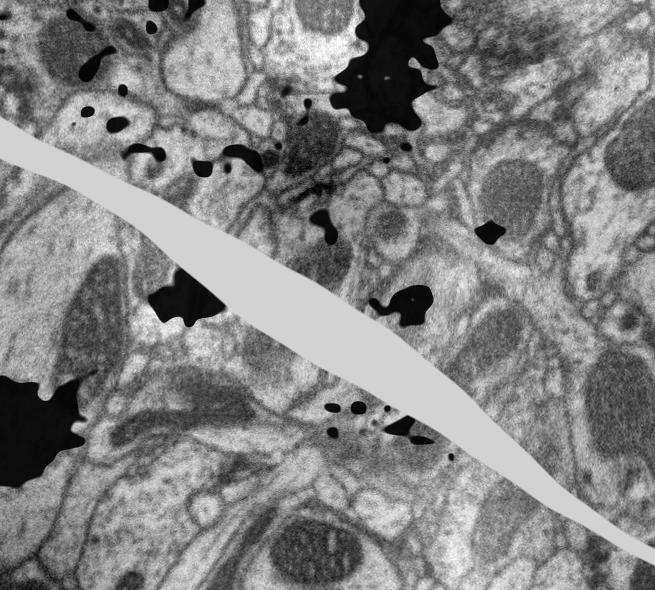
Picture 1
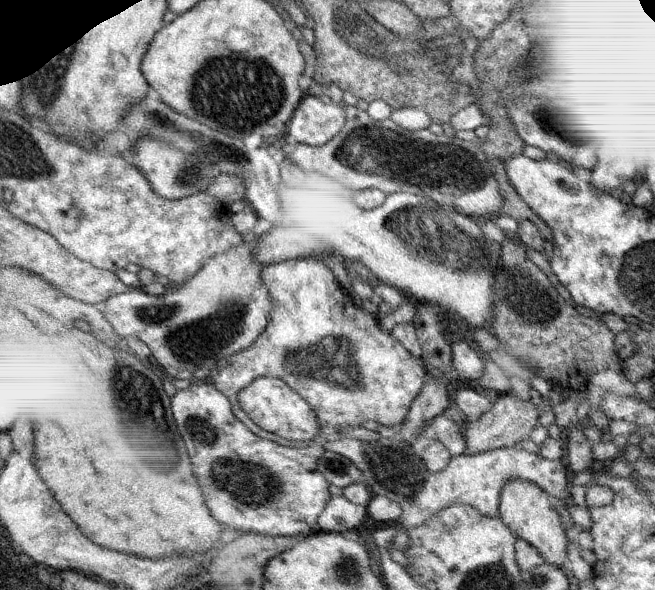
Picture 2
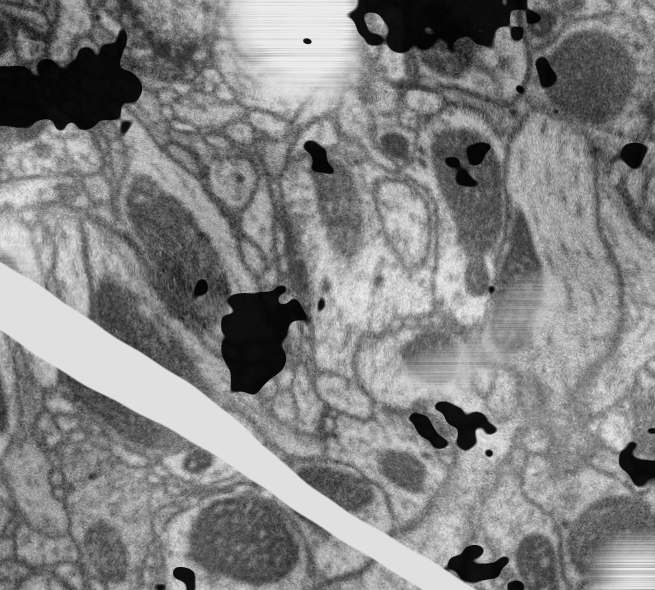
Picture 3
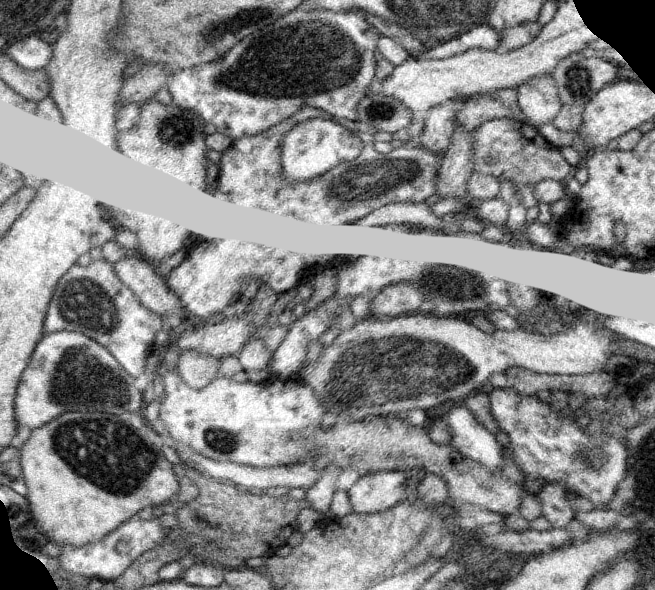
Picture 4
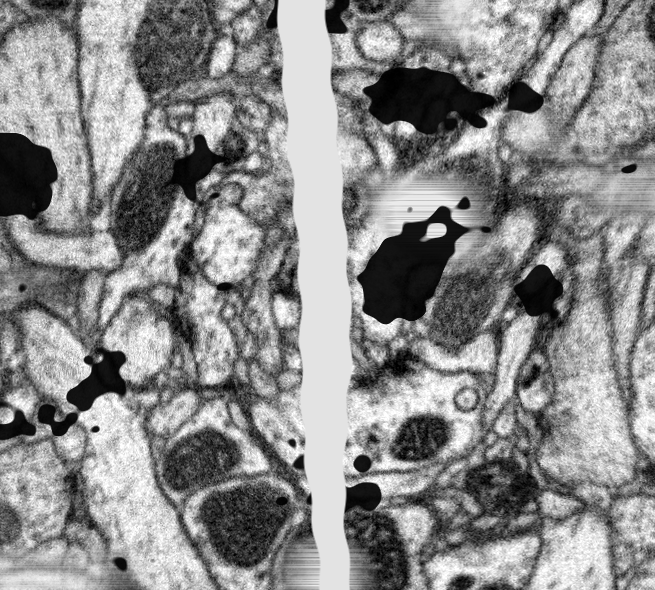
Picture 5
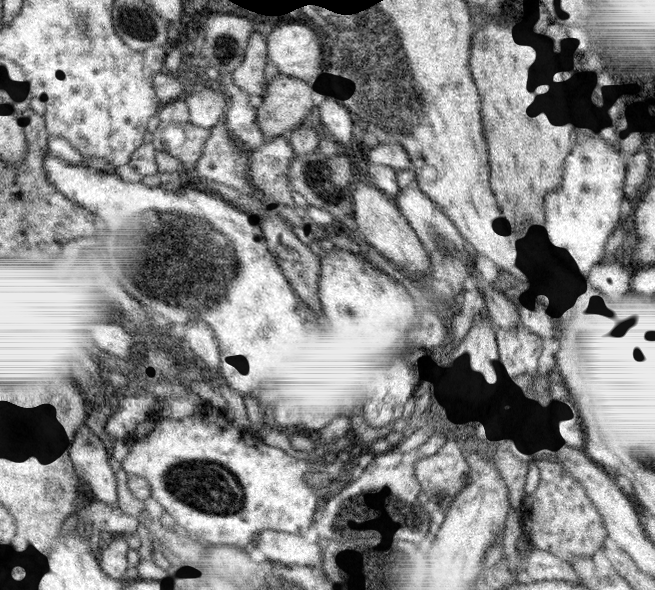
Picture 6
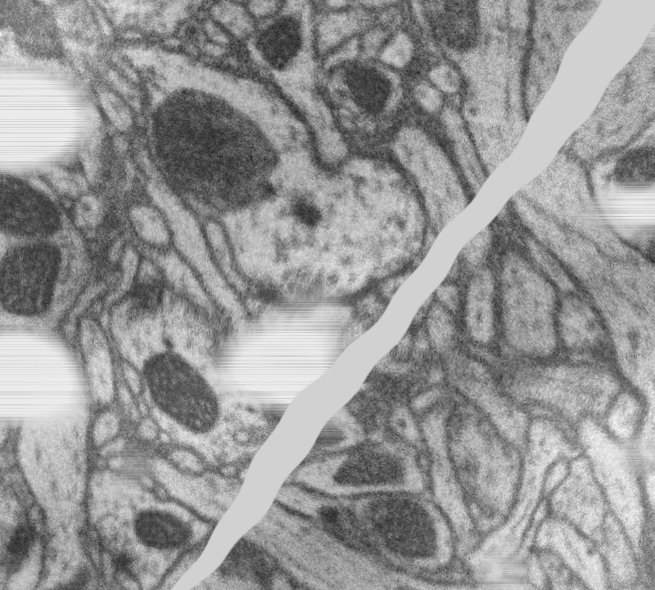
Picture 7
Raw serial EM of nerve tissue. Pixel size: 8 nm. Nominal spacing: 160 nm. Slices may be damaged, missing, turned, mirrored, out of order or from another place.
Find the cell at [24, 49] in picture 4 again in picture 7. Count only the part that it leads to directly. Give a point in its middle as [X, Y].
[623, 418]

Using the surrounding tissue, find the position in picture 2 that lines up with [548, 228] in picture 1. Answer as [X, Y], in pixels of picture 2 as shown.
[544, 247]

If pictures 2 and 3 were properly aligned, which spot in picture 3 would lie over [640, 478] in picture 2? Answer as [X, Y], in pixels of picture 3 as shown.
[137, 1]

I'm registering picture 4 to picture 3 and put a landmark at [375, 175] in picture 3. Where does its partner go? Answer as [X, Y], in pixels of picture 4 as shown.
[359, 146]

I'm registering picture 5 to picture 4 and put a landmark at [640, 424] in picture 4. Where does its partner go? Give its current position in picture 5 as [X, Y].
[653, 87]

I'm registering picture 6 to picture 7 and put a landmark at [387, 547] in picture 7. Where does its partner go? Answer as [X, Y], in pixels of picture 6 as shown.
[381, 589]

